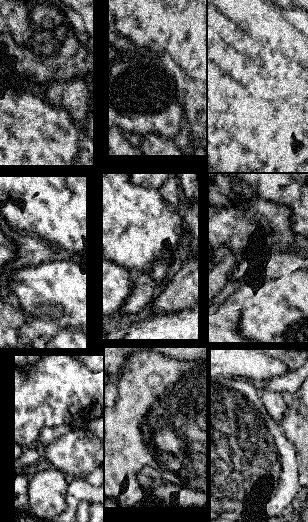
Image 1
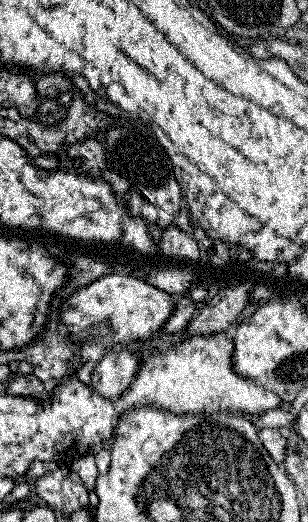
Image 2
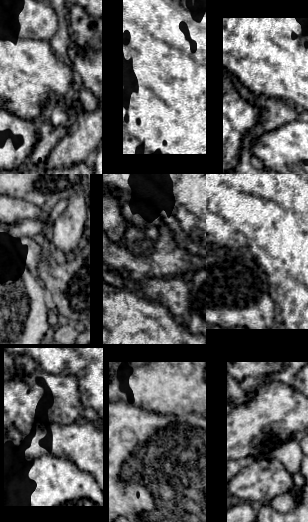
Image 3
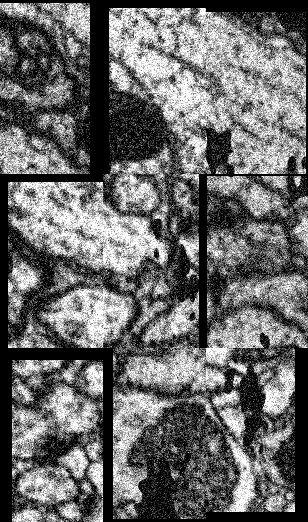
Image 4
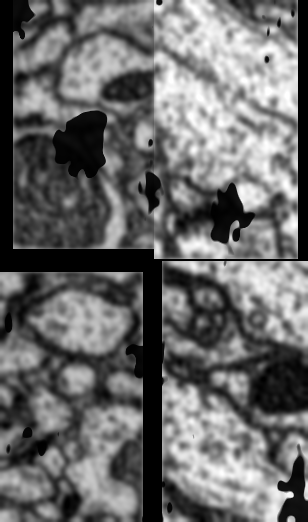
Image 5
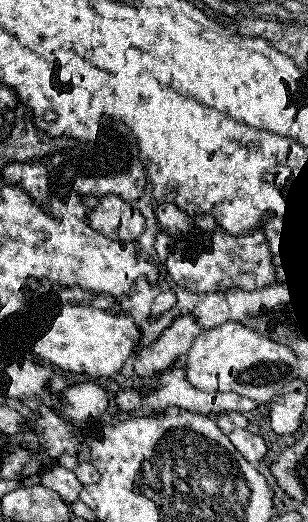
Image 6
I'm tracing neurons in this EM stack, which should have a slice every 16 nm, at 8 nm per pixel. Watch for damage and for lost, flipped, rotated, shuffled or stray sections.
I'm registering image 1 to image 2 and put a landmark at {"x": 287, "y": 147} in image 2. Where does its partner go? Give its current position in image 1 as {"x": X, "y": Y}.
{"x": 293, "y": 87}

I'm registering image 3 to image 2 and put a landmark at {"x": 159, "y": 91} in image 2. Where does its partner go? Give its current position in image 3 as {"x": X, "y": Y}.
{"x": 264, "y": 209}

